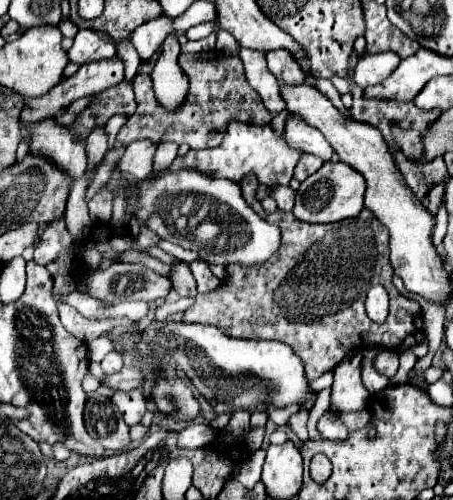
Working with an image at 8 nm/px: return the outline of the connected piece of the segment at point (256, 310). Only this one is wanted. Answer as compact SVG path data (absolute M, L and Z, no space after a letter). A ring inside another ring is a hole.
M250 175L248 182L242 184L242 196L248 206L264 220L278 224L282 230L280 250L260 266L226 266L228 282L208 294L198 294L196 302L184 312L182 322L210 324L232 338L252 338L252 340L280 340L294 348L294 352L304 362L304 372L308 380L320 378L324 372L334 370L334 366L344 358L352 348L362 350L364 346L384 346L390 350L408 350L424 338L420 306L414 300L406 300L392 284L392 266L390 266L390 248L388 248L388 230L370 210L362 210L356 218L348 218L336 224L306 224L294 218L292 212L276 210L274 214L264 211L255 194L258 181ZM374 284L382 284L390 294L390 314L388 320L380 326L372 322L364 310L366 290Z

